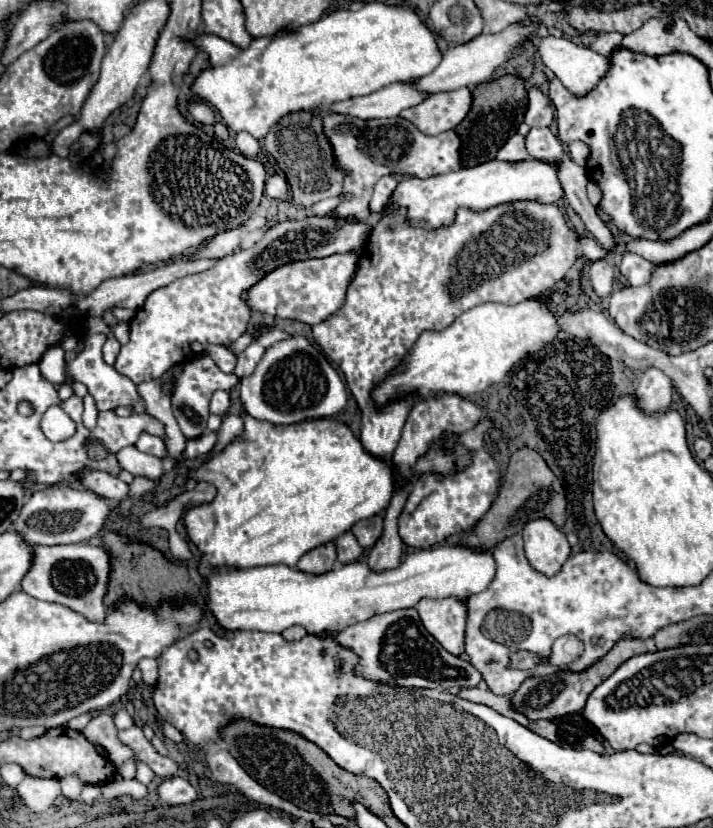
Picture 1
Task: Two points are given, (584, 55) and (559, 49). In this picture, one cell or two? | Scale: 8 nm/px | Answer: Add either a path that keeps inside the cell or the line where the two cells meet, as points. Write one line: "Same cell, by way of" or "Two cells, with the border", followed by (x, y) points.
Same cell, by way of (570, 50)

